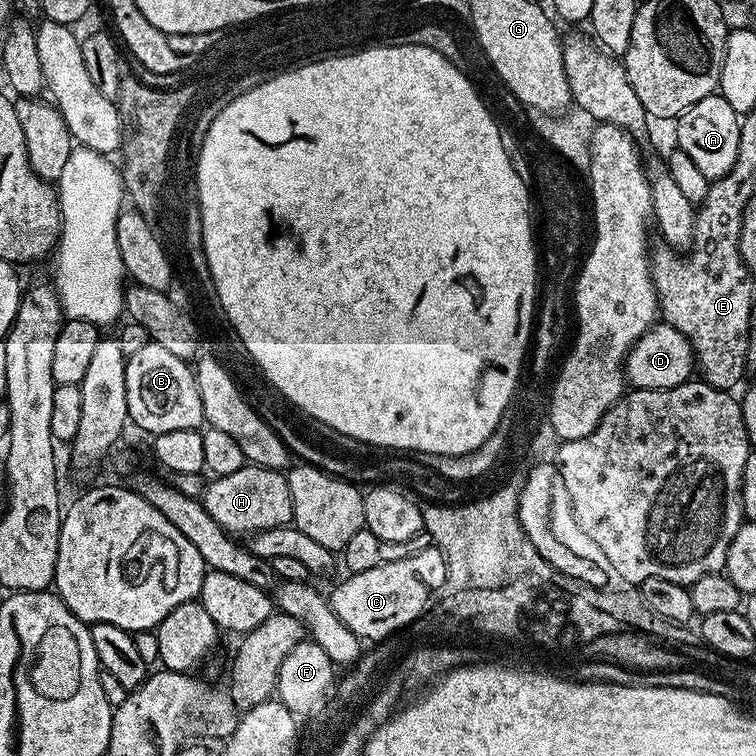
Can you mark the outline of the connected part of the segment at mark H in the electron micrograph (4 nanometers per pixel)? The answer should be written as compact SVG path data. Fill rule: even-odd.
M251 463L242 470L234 470L234 474L209 479L202 493L202 503L210 518L214 518L214 522L218 522L224 532L236 538L293 523L287 475L283 471L260 468Z

